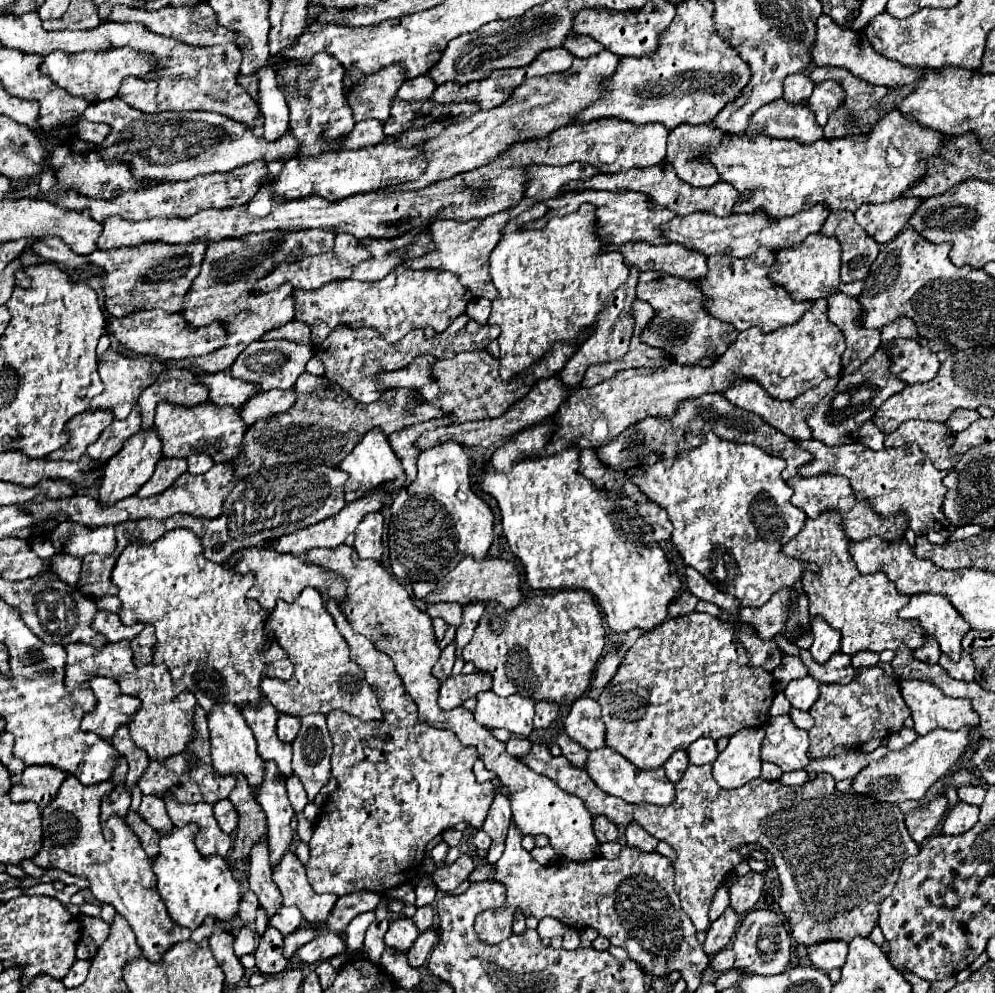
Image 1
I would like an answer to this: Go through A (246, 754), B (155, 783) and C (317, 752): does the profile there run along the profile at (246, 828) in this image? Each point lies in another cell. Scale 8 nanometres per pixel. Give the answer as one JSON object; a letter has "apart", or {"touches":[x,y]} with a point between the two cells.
{"A":{"touches":[247,780]},"B":{"touches":[232,788]},"C":"apart"}

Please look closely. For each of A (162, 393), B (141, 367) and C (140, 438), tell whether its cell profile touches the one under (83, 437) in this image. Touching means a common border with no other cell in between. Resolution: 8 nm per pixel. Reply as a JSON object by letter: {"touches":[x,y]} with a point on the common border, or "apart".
{"A":"apart","B":{"touches":[105,410]},"C":"apart"}

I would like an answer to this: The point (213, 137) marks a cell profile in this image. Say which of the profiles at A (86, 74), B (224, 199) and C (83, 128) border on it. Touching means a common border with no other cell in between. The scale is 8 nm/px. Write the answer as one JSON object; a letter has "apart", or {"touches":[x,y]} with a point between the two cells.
{"A":{"touches":[101,100]},"B":{"touches":[210,173]},"C":{"touches":[107,133]}}

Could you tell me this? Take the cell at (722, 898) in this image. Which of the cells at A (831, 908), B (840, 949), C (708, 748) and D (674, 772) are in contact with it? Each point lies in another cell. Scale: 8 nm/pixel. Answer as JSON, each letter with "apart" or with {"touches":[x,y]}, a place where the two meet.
{"A":{"touches":[713,895]},"B":"apart","C":"apart","D":"apart"}

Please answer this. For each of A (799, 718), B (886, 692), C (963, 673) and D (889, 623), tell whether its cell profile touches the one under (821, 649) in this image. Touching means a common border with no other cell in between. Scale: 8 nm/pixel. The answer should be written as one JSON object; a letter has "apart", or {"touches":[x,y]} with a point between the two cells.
{"A":"apart","B":"apart","C":"apart","D":{"touches":[832,627]}}

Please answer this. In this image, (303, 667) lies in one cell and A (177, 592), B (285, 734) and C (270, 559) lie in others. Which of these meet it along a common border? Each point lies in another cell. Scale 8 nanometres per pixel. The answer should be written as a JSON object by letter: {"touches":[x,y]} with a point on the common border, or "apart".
{"A":{"touches":[259,684]},"B":{"touches":[290,714]},"C":{"touches":[296,596]}}

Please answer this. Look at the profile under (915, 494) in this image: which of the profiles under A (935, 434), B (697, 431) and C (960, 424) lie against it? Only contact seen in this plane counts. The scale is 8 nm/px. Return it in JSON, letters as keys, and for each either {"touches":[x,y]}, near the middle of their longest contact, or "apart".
{"A":{"touches":[921,450]},"B":{"touches":[806,451]},"C":"apart"}

